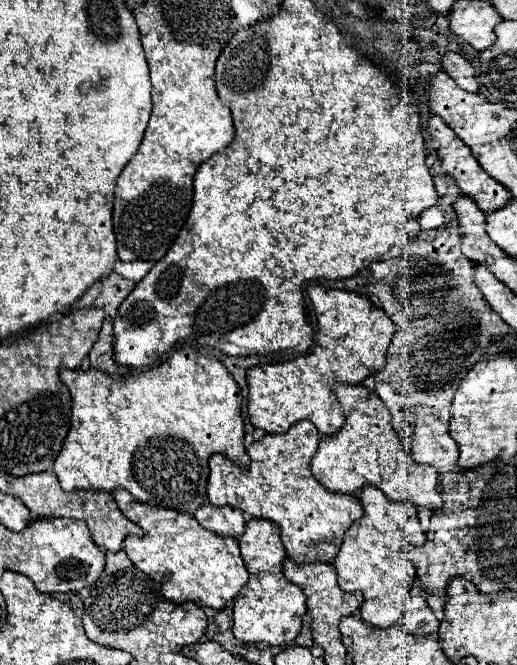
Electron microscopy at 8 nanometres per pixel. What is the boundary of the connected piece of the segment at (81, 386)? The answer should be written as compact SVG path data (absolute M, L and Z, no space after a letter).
M181 346L175 348L165 362L153 368L143 368L125 378L113 378L97 368L61 368L59 376L69 388L73 400L71 428L57 460L53 462L53 472L65 492L83 488L113 492L115 488L125 488L141 502L193 514L207 502L207 460L211 454L221 452L241 468L251 462L243 446L241 390L213 354Z

